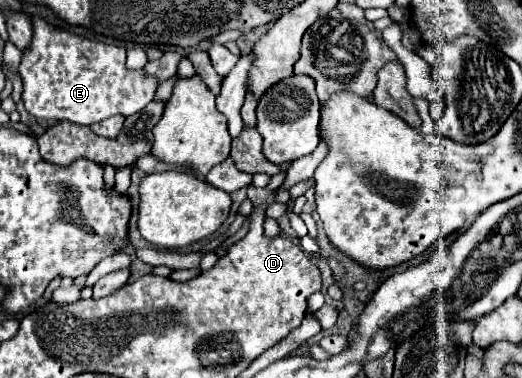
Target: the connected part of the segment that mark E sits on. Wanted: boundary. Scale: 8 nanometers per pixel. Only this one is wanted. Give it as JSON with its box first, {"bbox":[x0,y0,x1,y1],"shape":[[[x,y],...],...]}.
{"bbox":[19,16,159,126],"shape":[[[33,16],[31,24],[33,38],[29,48],[23,50],[19,64],[23,80],[21,102],[31,116],[39,120],[67,120],[91,126],[109,116],[131,116],[155,98],[159,86],[157,80],[145,76],[145,70],[127,70],[123,46],[77,36],[49,24],[41,16]]]}

